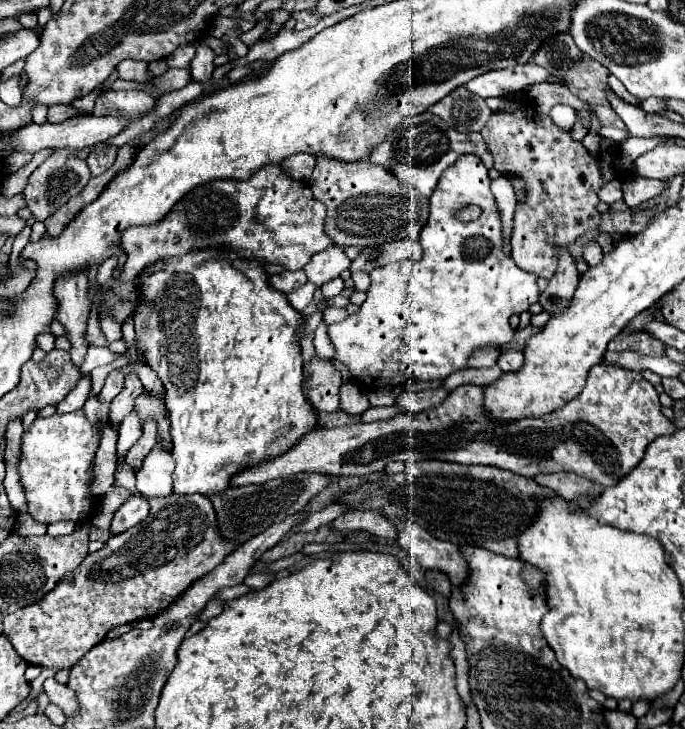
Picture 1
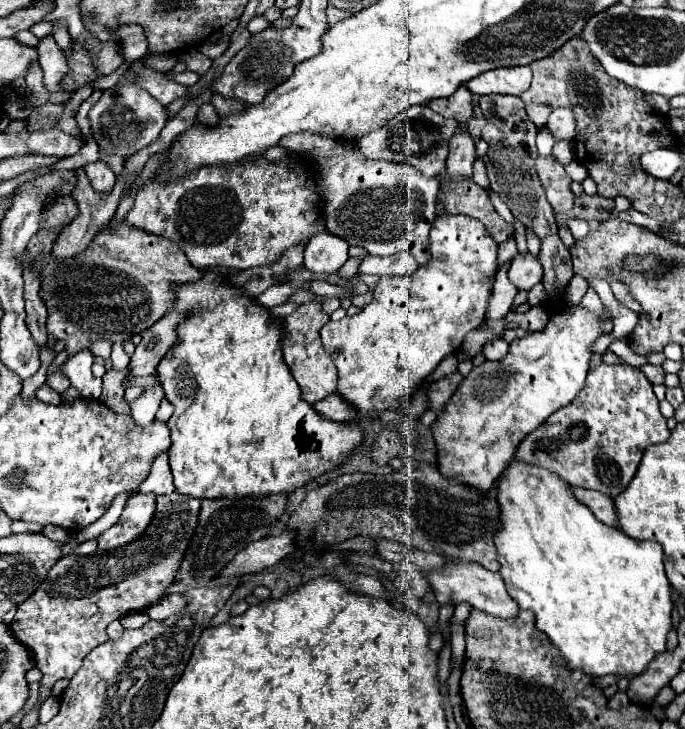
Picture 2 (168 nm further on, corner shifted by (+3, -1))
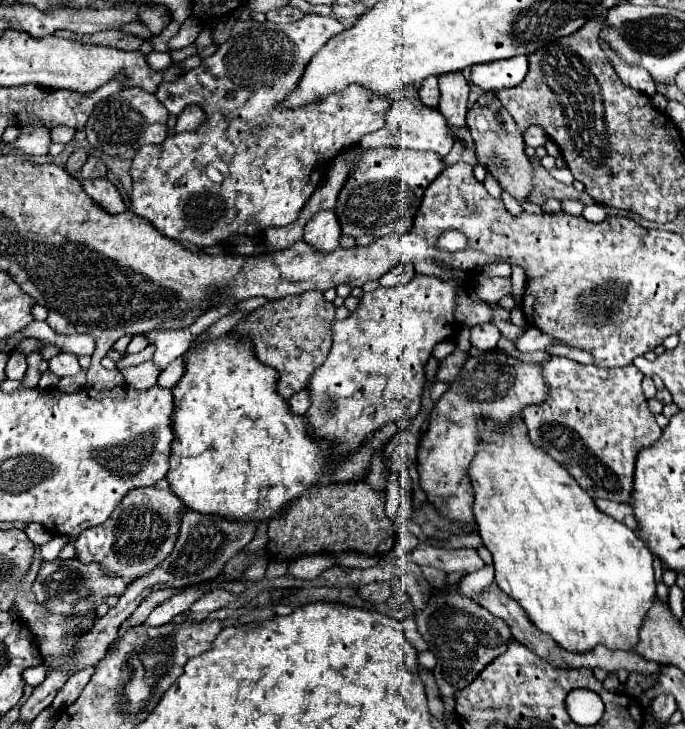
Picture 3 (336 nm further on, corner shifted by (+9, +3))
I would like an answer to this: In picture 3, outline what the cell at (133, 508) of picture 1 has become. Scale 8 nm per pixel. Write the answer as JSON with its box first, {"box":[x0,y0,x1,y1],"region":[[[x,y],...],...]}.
{"box":[76,488,184,584],"region":[[[136,488],[124,496],[106,524],[88,528],[76,538],[76,558],[82,564],[98,562],[108,576],[118,576],[126,584],[132,584],[168,558],[176,544],[184,512],[184,504],[170,490]]]}

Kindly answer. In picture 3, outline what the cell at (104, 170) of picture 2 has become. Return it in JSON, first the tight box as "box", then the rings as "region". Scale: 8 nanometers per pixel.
{"box":[82,178,126,214],"region":[[[96,178],[96,180],[86,180],[82,182],[86,194],[108,214],[122,214],[126,212],[126,204],[118,188],[106,180],[106,178]]]}

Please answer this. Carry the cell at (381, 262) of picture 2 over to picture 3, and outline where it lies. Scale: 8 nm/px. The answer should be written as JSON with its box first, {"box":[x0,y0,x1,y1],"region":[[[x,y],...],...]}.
{"box":[380,264,414,288],"region":[[[400,264],[396,268],[392,268],[392,272],[386,272],[382,278],[380,278],[380,286],[388,286],[388,288],[394,288],[394,286],[402,286],[402,284],[408,284],[412,278],[414,278],[414,266],[412,264]]]}

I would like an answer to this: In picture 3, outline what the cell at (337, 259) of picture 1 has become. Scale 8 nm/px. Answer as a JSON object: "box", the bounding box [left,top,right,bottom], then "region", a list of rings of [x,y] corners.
{"box":[304,210,342,252],"region":[[[334,210],[316,212],[304,228],[304,240],[320,252],[332,252],[334,248],[338,248],[340,234],[342,230],[340,230]]]}

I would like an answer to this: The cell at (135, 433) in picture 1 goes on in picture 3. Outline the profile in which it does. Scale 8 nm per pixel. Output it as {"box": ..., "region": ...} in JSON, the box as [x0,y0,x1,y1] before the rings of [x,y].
{"box":[120,360,160,390],"region":[[[148,360],[148,362],[142,362],[138,366],[128,366],[128,368],[120,368],[120,374],[124,376],[126,384],[136,388],[136,390],[144,390],[144,388],[150,388],[152,384],[158,382],[158,376],[160,376],[160,368]]]}

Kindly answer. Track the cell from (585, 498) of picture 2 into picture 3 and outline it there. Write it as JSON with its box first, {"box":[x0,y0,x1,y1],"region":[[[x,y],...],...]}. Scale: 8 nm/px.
{"box":[596,500,638,532],"region":[[[596,500],[596,506],[598,506],[600,512],[612,516],[614,520],[618,520],[618,522],[626,524],[628,528],[632,528],[634,532],[638,532],[634,510],[628,504],[618,504],[618,502],[612,502],[612,500]]]}

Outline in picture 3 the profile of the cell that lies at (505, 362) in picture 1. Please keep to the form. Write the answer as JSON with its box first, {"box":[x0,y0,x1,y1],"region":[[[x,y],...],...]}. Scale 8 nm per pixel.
{"box":[470,322,500,350],"region":[[[492,322],[472,326],[470,330],[470,344],[478,350],[494,350],[498,340],[500,340],[500,332]]]}

